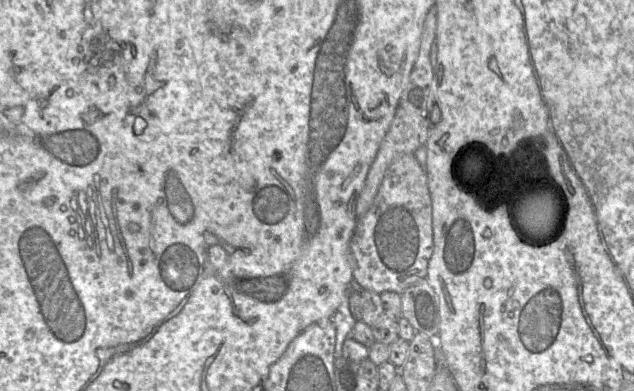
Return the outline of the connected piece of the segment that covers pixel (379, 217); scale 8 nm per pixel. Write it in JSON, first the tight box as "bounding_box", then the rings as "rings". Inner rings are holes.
{"bounding_box":[350,154,433,294],"rings":[[[413,154],[397,157],[388,167],[371,207],[354,226],[350,252],[353,284],[361,289],[401,294],[417,281],[427,278],[429,260],[433,253],[432,201],[426,172]]]}

